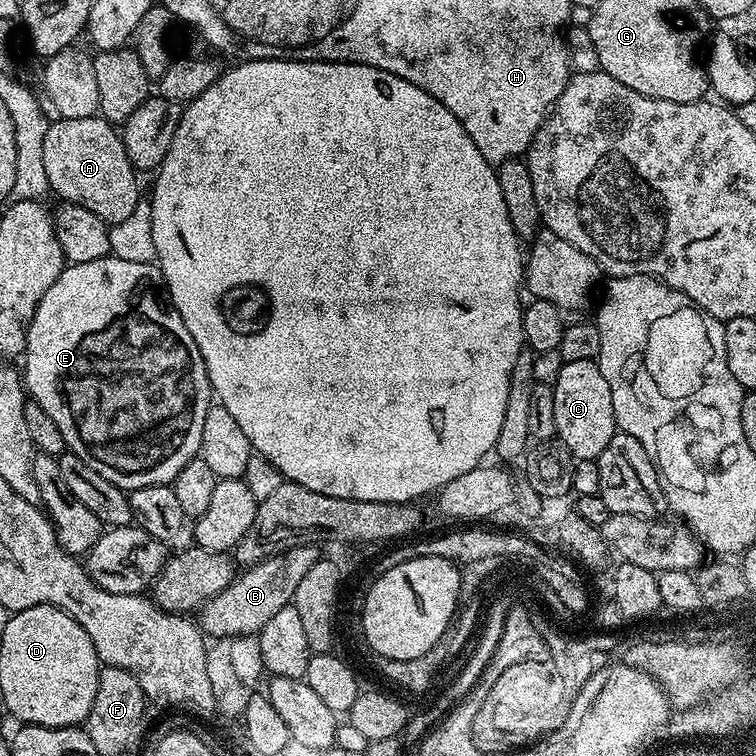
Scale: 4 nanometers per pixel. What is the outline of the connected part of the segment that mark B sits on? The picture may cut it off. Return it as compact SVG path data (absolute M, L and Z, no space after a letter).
M312 542L299 544L290 550L282 551L278 555L264 559L258 564L249 565L240 575L233 579L231 586L224 593L226 604L216 608L217 637L255 637L282 610L296 597L298 585L303 575L322 558L319 545Z

